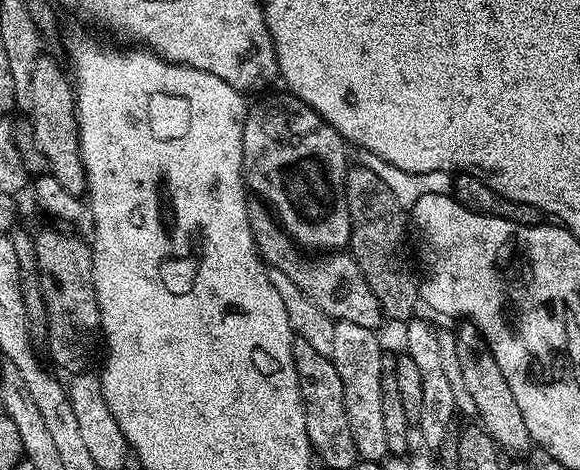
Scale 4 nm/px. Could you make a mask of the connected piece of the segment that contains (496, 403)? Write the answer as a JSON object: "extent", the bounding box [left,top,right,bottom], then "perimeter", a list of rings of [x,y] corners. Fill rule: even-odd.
{"extent":[459,322,532,453],"perimeter":[[[470,322],[460,323],[459,328],[459,361],[463,367],[463,392],[471,395],[475,403],[475,412],[480,416],[481,427],[493,438],[493,442],[504,453],[523,452],[532,447],[529,426],[525,426],[525,418],[521,414],[517,402],[513,399],[513,390],[509,390],[509,382],[501,374],[501,368],[487,348],[483,335]]]}

